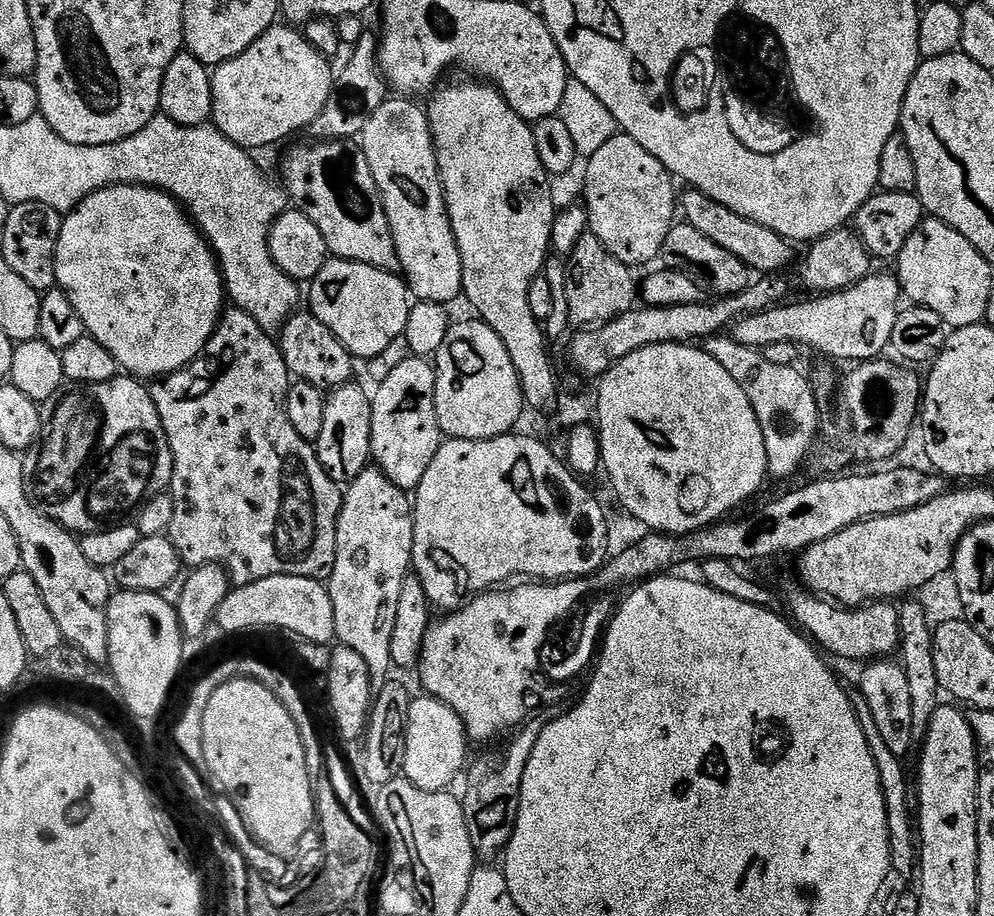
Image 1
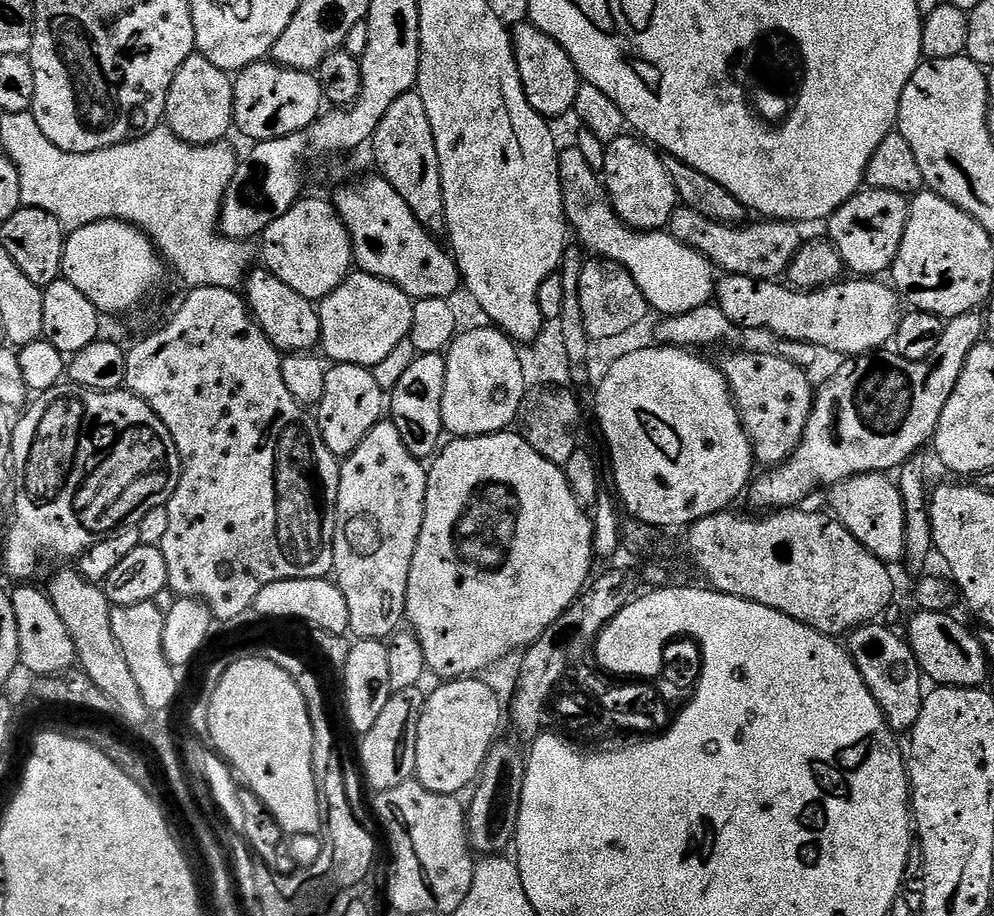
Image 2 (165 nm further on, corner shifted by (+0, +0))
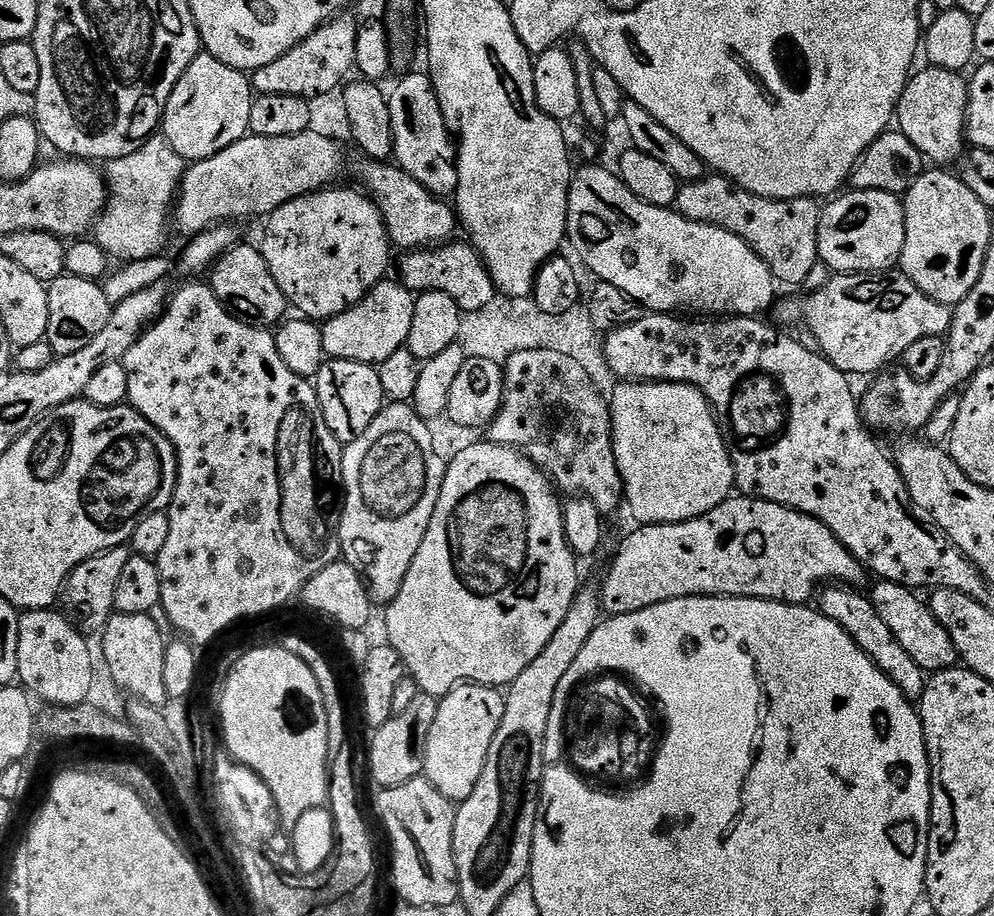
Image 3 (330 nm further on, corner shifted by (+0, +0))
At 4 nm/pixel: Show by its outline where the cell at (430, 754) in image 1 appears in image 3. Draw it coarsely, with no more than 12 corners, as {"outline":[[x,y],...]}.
{"outline":[[487,684],[439,697],[423,775],[447,800],[474,794],[502,726]]}

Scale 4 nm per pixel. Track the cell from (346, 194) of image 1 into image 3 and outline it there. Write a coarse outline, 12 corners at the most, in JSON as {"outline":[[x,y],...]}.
{"outline":[[471,243],[409,251],[400,276],[414,294],[441,292],[461,313],[498,293]]}

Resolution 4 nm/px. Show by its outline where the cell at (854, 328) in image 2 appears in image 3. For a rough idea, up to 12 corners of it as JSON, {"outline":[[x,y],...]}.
{"outline":[[899,270],[836,274],[774,312],[849,377],[947,337],[953,309]]}

